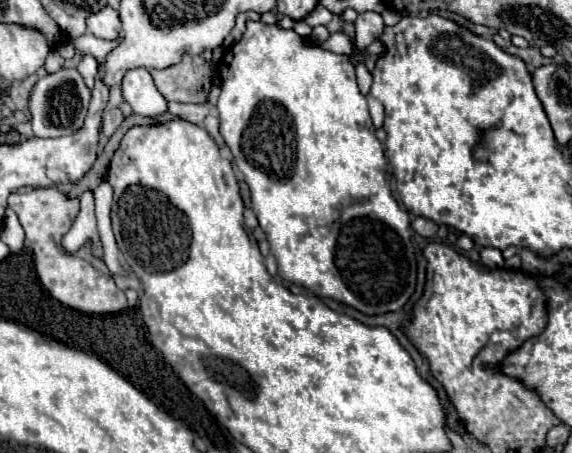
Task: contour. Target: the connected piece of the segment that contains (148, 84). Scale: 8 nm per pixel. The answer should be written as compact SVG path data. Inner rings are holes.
M147 68L129 70L123 78L123 100L129 102L139 116L155 118L167 110L167 102L157 90L151 72Z

